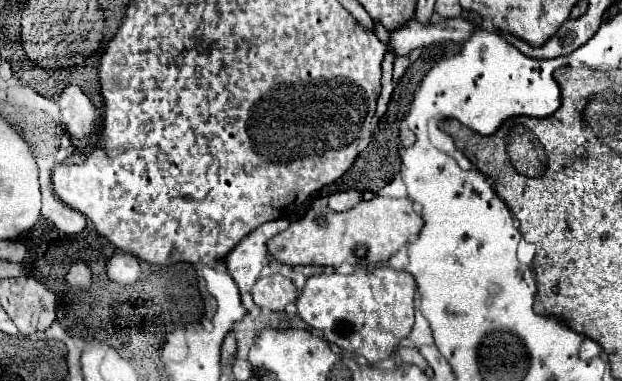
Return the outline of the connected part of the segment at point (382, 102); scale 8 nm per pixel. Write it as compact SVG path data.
M386 55L386 61L382 65L382 93L378 97L378 107L376 107L378 119L386 113L386 105L392 95L392 63L394 63L394 55Z

